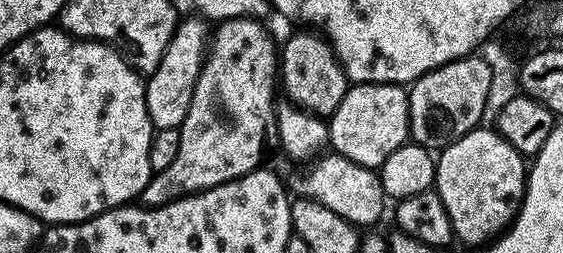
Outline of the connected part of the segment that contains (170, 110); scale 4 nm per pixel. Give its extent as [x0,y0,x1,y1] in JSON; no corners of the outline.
[147,19,210,132]

